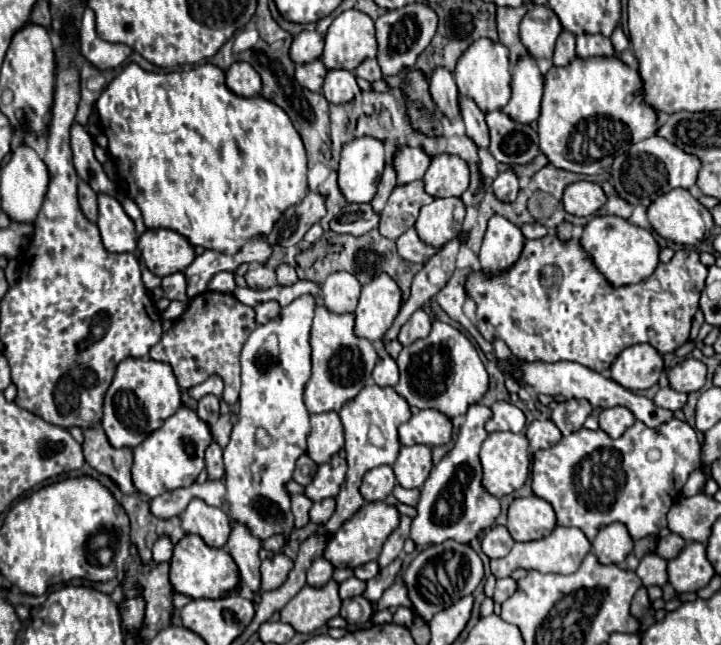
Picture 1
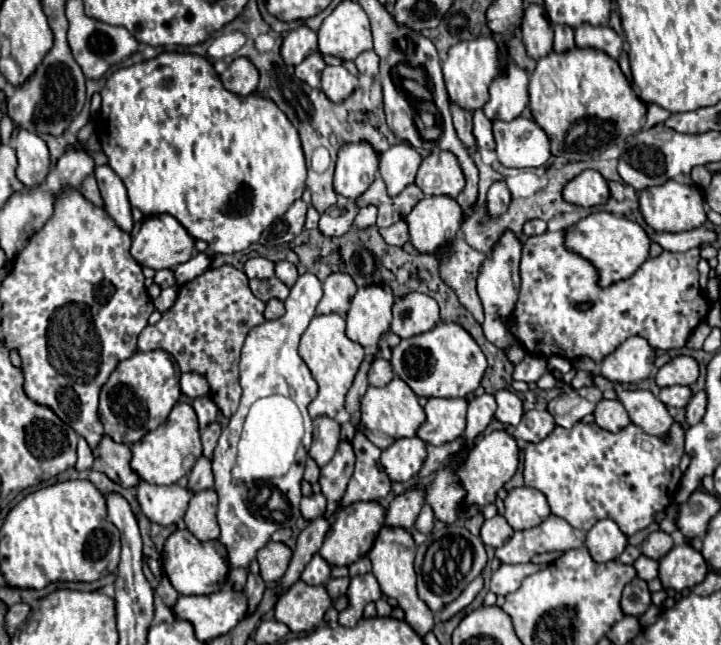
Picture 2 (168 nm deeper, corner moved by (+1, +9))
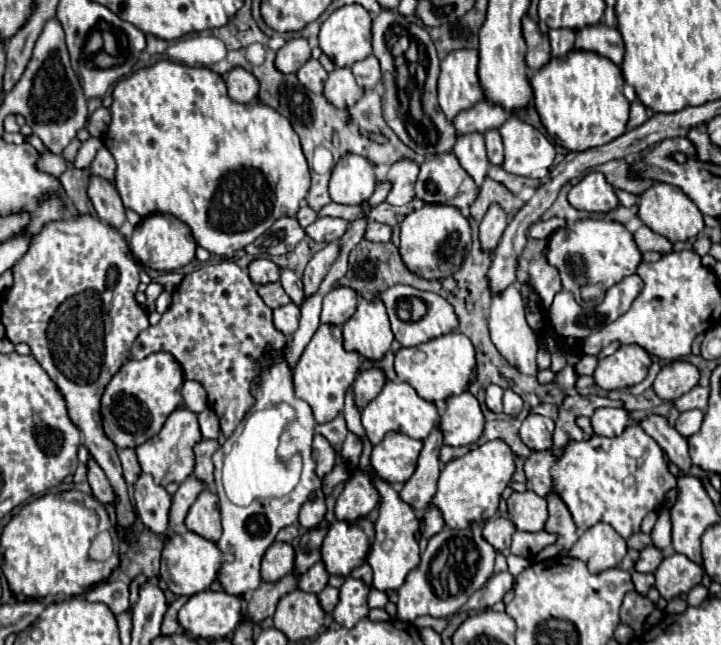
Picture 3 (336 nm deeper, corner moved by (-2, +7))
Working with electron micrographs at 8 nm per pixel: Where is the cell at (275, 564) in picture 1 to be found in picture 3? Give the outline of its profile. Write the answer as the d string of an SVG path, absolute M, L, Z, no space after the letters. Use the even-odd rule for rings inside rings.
M275 541L263 561L261 561L261 579L263 581L279 581L283 575L295 569L295 553L289 543Z

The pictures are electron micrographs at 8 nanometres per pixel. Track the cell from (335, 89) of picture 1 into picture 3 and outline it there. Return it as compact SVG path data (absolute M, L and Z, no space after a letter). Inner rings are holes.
M337 67L329 73L329 79L325 81L323 95L335 107L351 107L363 95L363 87L357 85L357 81L349 69Z

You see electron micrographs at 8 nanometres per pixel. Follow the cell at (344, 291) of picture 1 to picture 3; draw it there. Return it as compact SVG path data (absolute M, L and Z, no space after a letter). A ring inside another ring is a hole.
M335 287L323 297L321 323L343 325L357 307L357 293L351 287Z

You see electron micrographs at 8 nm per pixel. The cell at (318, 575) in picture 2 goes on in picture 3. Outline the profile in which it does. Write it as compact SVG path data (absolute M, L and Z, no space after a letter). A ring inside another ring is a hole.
M319 561L319 563L315 563L307 573L301 575L301 579L299 579L299 589L317 595L317 593L321 593L323 587L327 585L327 579L329 579L329 573L327 573L323 561Z

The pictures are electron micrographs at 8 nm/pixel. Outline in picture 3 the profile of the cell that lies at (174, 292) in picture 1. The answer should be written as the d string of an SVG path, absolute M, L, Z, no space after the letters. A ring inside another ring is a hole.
M151 281L151 283L147 285L147 291L145 291L145 295L147 295L147 303L143 305L147 311L153 311L153 309L155 309L155 299L161 295L161 291L163 291L163 285L161 285L161 283Z

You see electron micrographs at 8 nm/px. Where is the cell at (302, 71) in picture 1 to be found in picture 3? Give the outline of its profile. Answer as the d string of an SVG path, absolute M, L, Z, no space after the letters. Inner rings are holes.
M309 59L299 71L297 71L299 83L305 85L309 91L313 93L321 93L323 85L327 81L327 71L323 69L323 65L317 59Z

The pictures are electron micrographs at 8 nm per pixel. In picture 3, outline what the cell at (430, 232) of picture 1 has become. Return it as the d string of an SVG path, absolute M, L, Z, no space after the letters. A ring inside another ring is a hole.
M425 203L401 221L401 257L409 271L425 279L443 279L457 271L469 251L471 229L469 221L457 207Z

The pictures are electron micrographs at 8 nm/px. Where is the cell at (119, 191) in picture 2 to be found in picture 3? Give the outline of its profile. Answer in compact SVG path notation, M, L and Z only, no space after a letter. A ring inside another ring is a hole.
M99 149L93 163L89 165L91 175L99 175L111 183L115 183L115 159L107 149Z

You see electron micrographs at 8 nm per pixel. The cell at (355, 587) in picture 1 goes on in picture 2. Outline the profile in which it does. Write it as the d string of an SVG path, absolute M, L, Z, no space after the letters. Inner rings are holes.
M344 577L344 579L330 579L328 583L326 583L326 589L328 589L328 595L330 595L330 599L338 599L338 597L342 597L344 593L346 593L346 589L348 589L348 577Z

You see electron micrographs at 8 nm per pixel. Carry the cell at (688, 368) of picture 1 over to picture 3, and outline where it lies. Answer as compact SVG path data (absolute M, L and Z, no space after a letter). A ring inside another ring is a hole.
M673 361L659 371L653 389L661 399L675 401L677 397L693 389L697 381L699 381L699 369L695 365L687 361Z

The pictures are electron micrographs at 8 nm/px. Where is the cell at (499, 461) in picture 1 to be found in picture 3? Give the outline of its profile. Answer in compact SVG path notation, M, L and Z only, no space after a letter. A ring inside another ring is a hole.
M501 439L487 441L485 445L471 449L467 455L453 459L445 465L439 477L439 487L433 497L433 505L441 511L445 523L453 529L463 529L473 523L485 523L497 515L503 489L511 483L515 473L515 453Z

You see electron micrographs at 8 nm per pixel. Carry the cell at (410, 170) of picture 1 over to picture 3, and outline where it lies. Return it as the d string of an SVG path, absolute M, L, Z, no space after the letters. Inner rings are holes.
M411 159L395 161L387 173L387 177L381 179L381 183L391 183L391 191L387 195L389 205L405 205L415 197L415 181L417 181L419 165Z

